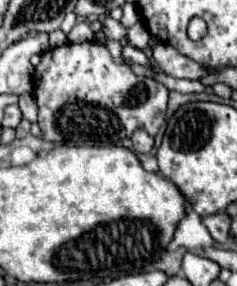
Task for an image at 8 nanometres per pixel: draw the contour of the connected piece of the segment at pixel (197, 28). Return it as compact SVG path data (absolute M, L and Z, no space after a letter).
M194 17L187 28L188 37L193 41L199 41L207 33L207 25L200 17Z

